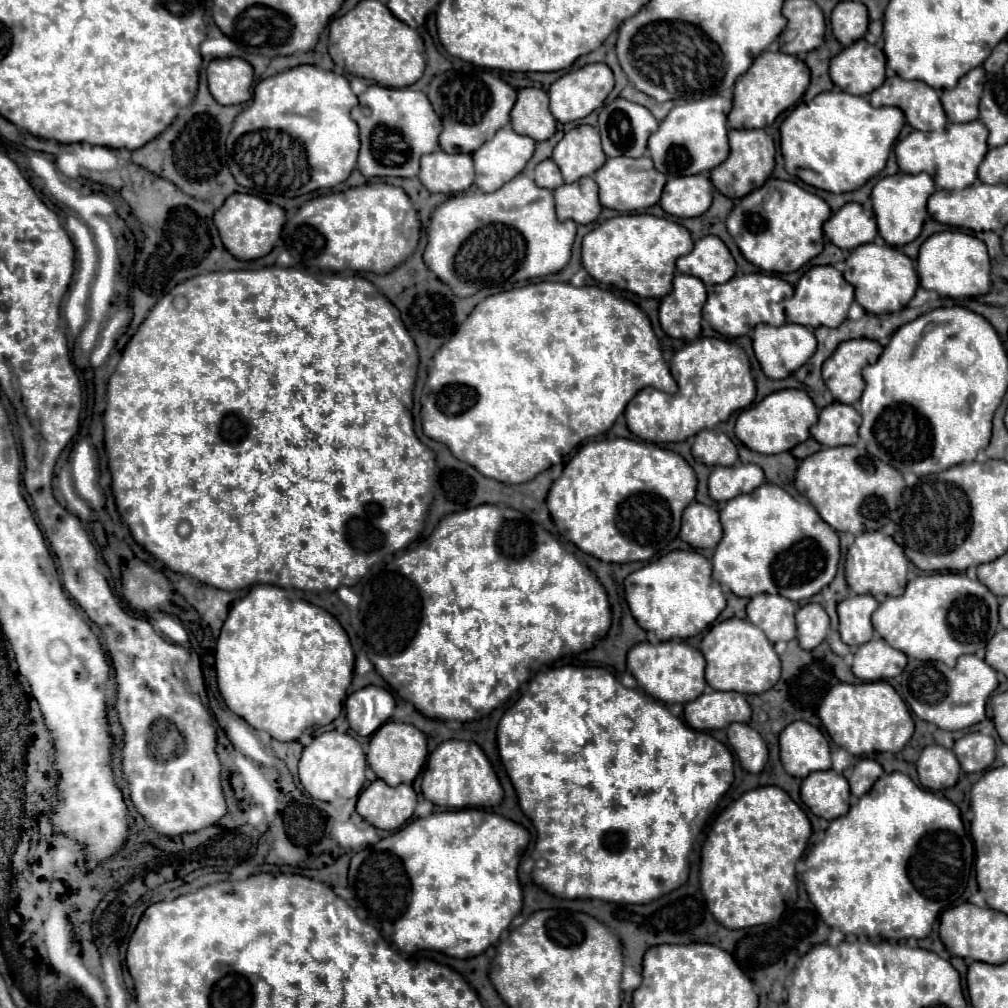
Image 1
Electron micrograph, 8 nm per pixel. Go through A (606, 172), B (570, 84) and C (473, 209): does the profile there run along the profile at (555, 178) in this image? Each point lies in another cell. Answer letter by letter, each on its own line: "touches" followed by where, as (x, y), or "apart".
A: apart
B: apart
C: touches (538, 185)

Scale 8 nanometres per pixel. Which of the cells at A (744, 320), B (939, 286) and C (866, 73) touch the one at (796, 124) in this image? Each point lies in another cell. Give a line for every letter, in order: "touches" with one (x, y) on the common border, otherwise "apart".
A: apart
B: apart
C: touches (851, 93)

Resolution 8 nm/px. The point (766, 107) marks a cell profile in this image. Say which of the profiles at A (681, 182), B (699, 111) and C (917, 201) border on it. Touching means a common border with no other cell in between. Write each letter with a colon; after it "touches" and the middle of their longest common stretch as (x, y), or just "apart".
A: apart
B: touches (729, 112)
C: apart

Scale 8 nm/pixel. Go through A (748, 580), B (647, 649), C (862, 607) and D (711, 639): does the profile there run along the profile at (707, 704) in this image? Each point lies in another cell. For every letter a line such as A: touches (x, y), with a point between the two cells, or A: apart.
A: apart
B: touches (695, 698)
C: apart
D: touches (727, 690)

